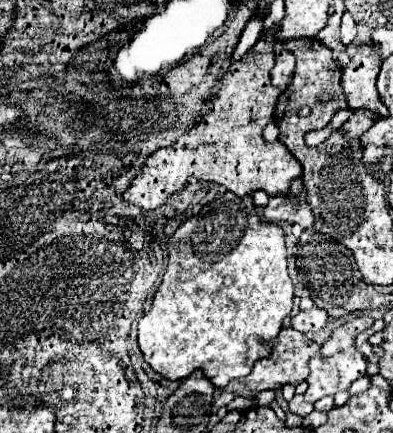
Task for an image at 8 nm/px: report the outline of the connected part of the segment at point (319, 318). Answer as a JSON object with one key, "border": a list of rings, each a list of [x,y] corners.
{"border":[[[311,307],[309,311],[299,311],[293,319],[291,319],[291,327],[295,327],[301,333],[309,333],[309,331],[319,331],[325,323],[327,323],[327,313],[319,307]]]}

